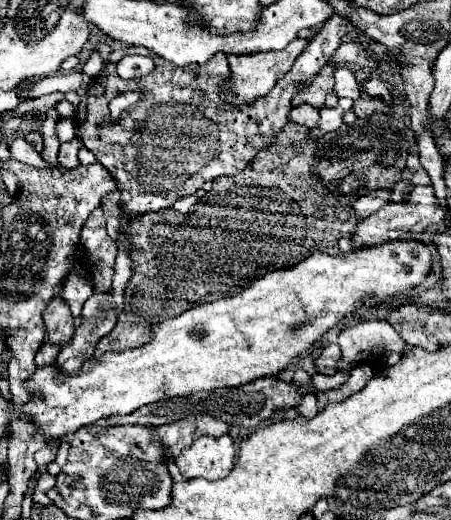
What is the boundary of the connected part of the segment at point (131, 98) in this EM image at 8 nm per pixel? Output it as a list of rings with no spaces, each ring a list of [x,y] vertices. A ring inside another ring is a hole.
[[[142,90],[116,94],[116,96],[110,100],[110,112],[112,112],[112,116],[120,116],[124,110],[128,110],[130,106],[134,106],[140,98],[142,98]]]

